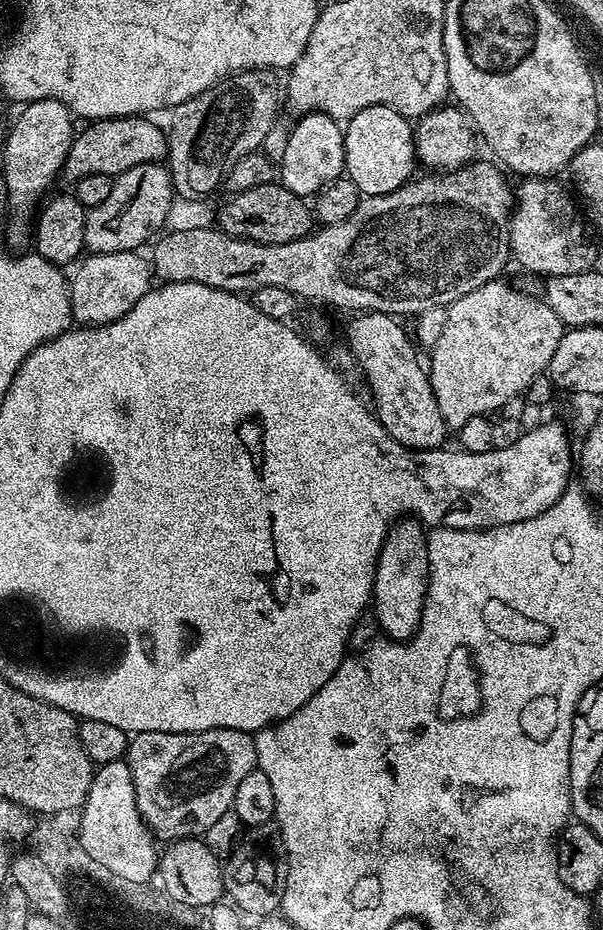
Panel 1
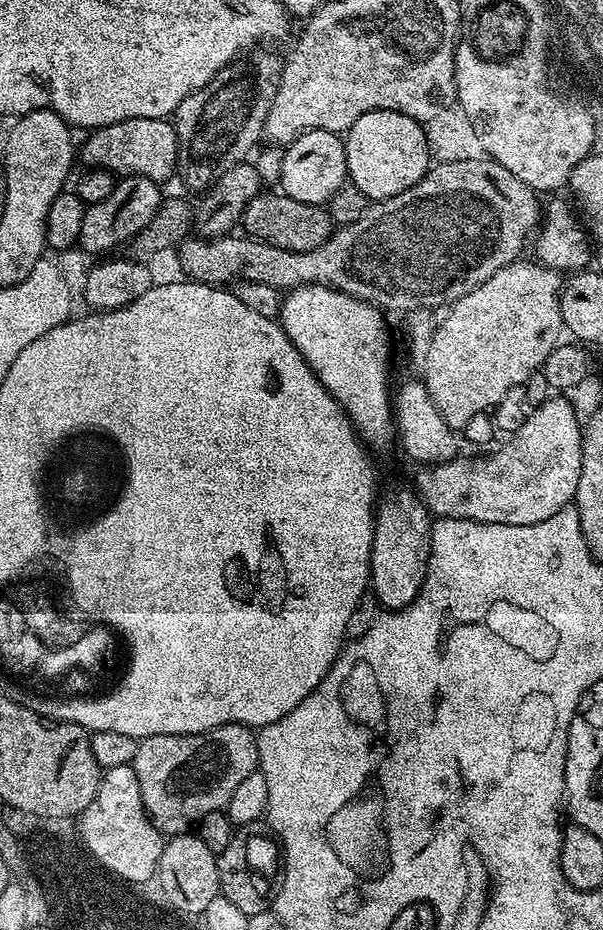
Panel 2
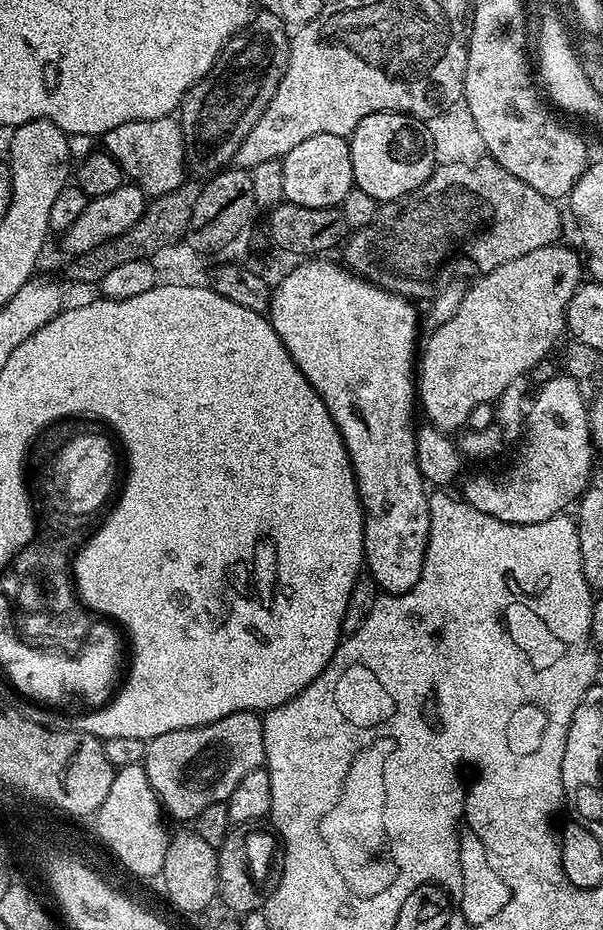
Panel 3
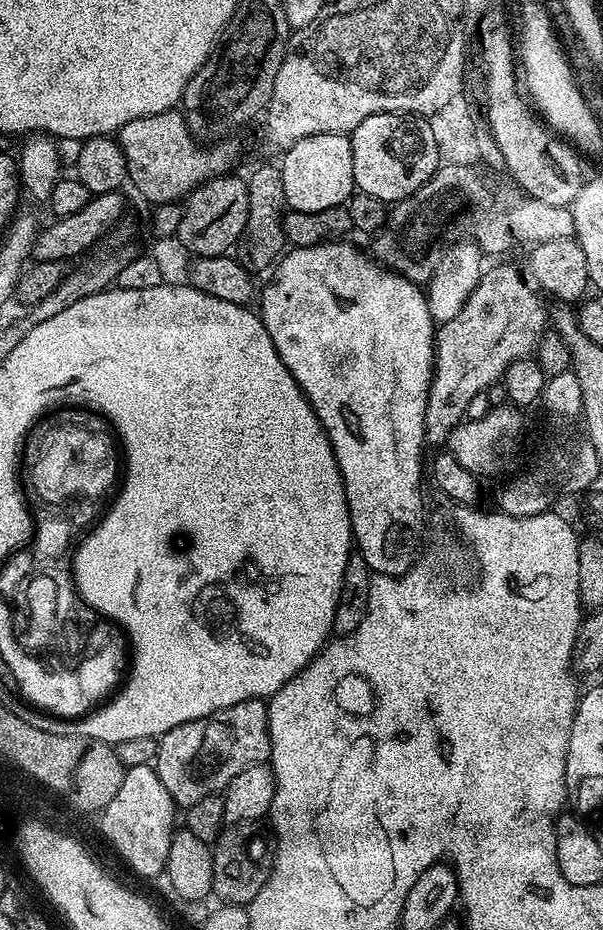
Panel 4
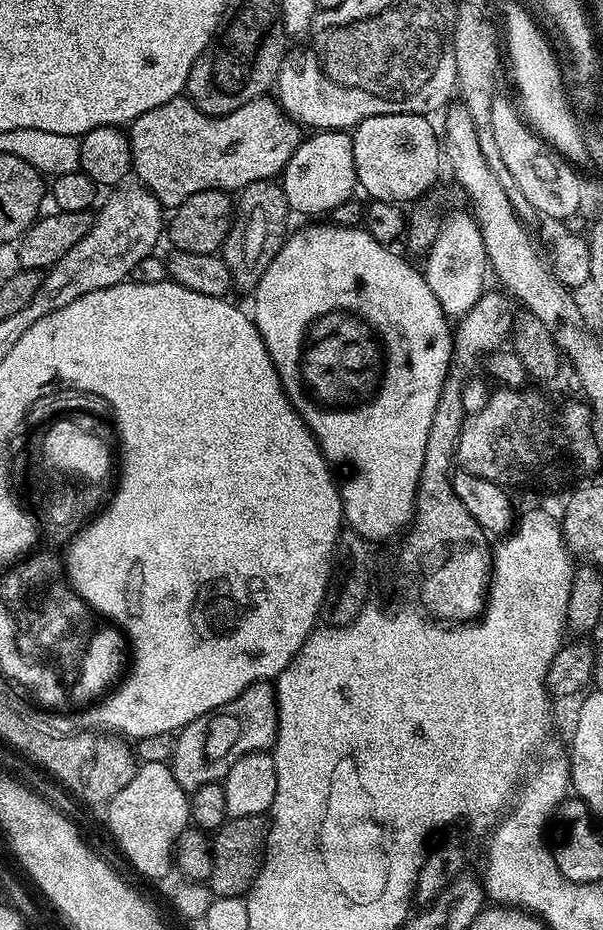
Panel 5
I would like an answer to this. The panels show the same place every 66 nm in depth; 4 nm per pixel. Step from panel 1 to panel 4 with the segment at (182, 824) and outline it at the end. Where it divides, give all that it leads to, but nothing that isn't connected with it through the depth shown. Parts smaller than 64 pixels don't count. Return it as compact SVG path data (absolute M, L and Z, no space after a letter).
M247 700L218 710L215 716L186 722L165 732L156 745L154 767L172 801L186 810L194 806L194 802L202 802L202 798L223 793L242 770L265 763L271 755L267 703Z

